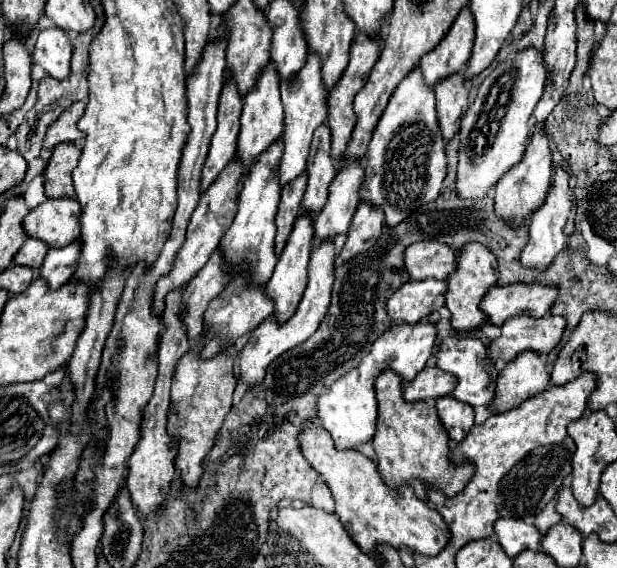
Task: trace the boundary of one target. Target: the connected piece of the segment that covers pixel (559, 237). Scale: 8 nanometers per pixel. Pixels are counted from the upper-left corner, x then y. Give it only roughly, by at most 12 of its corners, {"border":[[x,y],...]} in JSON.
{"border":[[561,165],[531,213],[523,265],[545,269],[575,221],[571,175]]}

